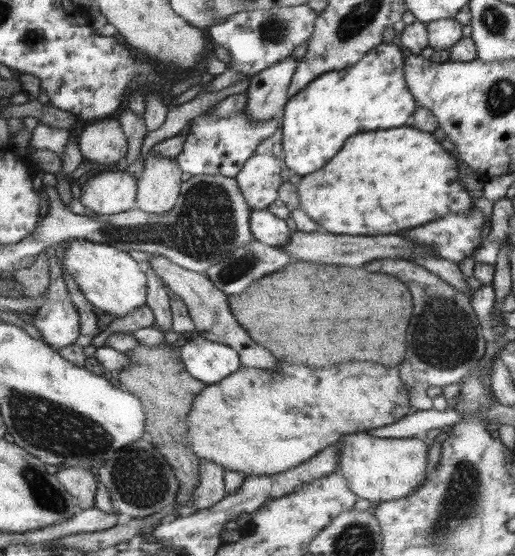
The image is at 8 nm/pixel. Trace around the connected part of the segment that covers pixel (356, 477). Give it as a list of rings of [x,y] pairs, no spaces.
[[[352,432],[339,437],[339,472],[346,477],[351,492],[359,498],[374,502],[404,500],[424,479],[427,459],[428,440],[409,437],[390,439],[376,437],[371,433]]]

